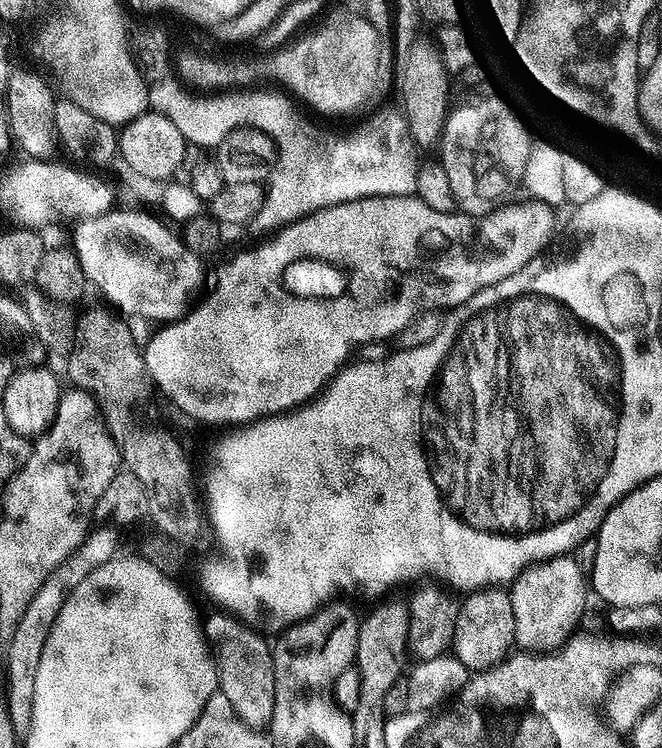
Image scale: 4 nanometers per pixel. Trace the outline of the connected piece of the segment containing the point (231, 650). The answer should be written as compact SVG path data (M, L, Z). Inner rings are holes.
M222 610L216 612L209 620L203 621L202 627L209 645L214 649L218 690L226 694L226 699L234 708L234 714L244 725L261 731L270 724L278 703L278 675L272 665L272 648L269 641L264 641L267 639L263 635L240 623L235 616Z

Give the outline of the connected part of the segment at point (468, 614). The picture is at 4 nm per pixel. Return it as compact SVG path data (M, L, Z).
M499 587L482 588L469 592L459 601L452 621L452 636L450 639L451 655L468 668L469 673L487 673L488 669L495 668L509 655L513 647L512 626L514 614L510 606L507 591Z

